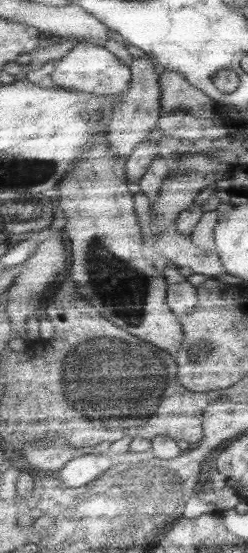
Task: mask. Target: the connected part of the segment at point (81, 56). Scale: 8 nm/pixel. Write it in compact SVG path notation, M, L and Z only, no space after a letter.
M79 42L71 54L63 54L59 62L53 64L55 72L51 74L57 88L69 90L69 92L87 92L93 96L123 96L133 82L133 70L127 66L119 56L109 52L109 48L91 44L91 42Z

